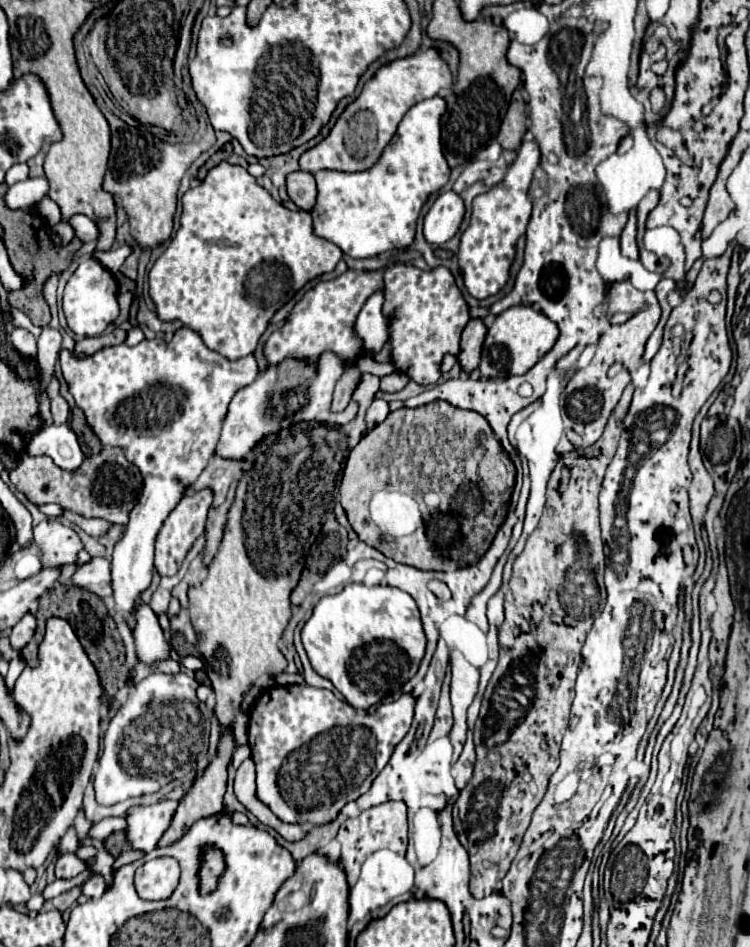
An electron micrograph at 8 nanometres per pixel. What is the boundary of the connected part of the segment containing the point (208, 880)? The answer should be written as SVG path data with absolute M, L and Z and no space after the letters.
M206 850L204 854L204 862L200 868L200 890L202 892L210 892L216 888L216 878L222 874L224 870L224 860L222 854L216 850Z

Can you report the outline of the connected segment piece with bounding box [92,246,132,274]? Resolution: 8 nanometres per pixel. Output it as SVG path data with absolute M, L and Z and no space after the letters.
M118 246L118 248L112 248L112 250L106 250L106 252L100 252L100 250L94 250L92 258L96 262L100 262L106 270L110 270L112 274L116 274L120 270L120 266L124 264L126 256L132 252L130 246Z

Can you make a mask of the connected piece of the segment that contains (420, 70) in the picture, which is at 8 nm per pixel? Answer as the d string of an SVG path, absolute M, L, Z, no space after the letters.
M436 46L418 48L414 54L406 54L380 66L364 84L360 96L350 106L346 106L330 134L300 156L300 168L312 174L322 168L340 172L362 172L372 168L396 134L404 114L414 104L452 88L452 82L450 66Z

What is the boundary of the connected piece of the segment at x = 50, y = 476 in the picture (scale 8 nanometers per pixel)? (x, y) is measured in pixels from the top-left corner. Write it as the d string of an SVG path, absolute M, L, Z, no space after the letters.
M102 448L100 454L86 458L84 466L80 466L76 474L68 474L66 470L60 470L46 456L20 454L20 466L10 472L10 482L32 504L54 502L82 516L98 516L114 524L128 522L128 514L132 510L132 496L138 498L142 492L140 470L126 460L122 448Z

